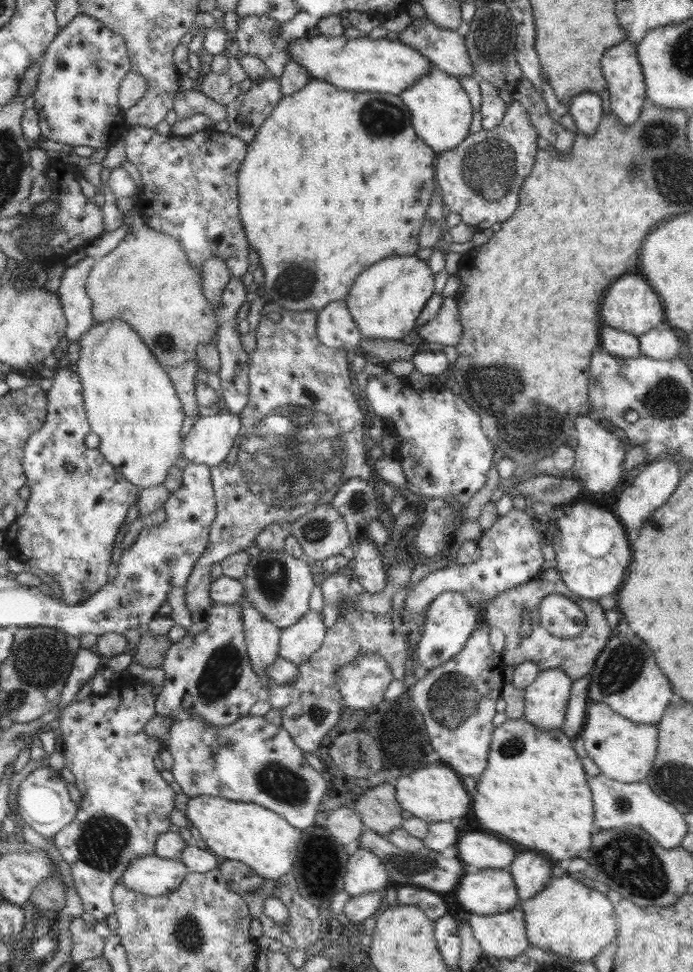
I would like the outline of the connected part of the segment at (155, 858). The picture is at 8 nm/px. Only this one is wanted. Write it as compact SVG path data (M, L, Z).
M154 854L134 858L119 882L143 895L160 896L176 890L187 874L182 861Z

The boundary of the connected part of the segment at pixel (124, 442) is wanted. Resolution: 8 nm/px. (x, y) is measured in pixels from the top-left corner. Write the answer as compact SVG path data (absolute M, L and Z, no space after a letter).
M122 319L94 322L79 338L80 354L75 371L83 389L84 406L89 426L100 438L99 451L104 459L116 467L119 474L138 488L160 485L166 479L170 467L182 463L181 436L185 414L183 404L176 394L168 373L150 352L132 325Z

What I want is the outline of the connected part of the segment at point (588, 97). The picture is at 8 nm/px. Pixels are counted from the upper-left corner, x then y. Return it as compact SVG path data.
M584 91L578 93L569 106L569 114L576 121L576 132L592 136L604 116L602 99L598 93Z

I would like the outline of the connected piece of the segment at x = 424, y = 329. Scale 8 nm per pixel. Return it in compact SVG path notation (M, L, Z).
M444 297L438 314L424 326L419 326L418 334L428 343L442 346L456 346L464 336L460 324L459 303L454 297Z

